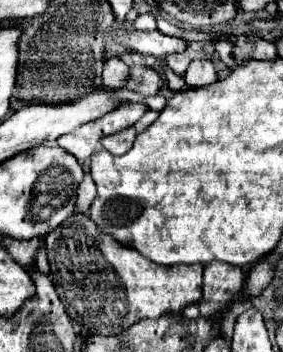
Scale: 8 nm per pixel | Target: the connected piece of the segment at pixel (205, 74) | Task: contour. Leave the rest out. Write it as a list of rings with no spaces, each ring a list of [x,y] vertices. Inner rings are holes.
[[[193,60],[185,72],[185,84],[191,88],[209,86],[217,80],[217,72],[211,60]]]

